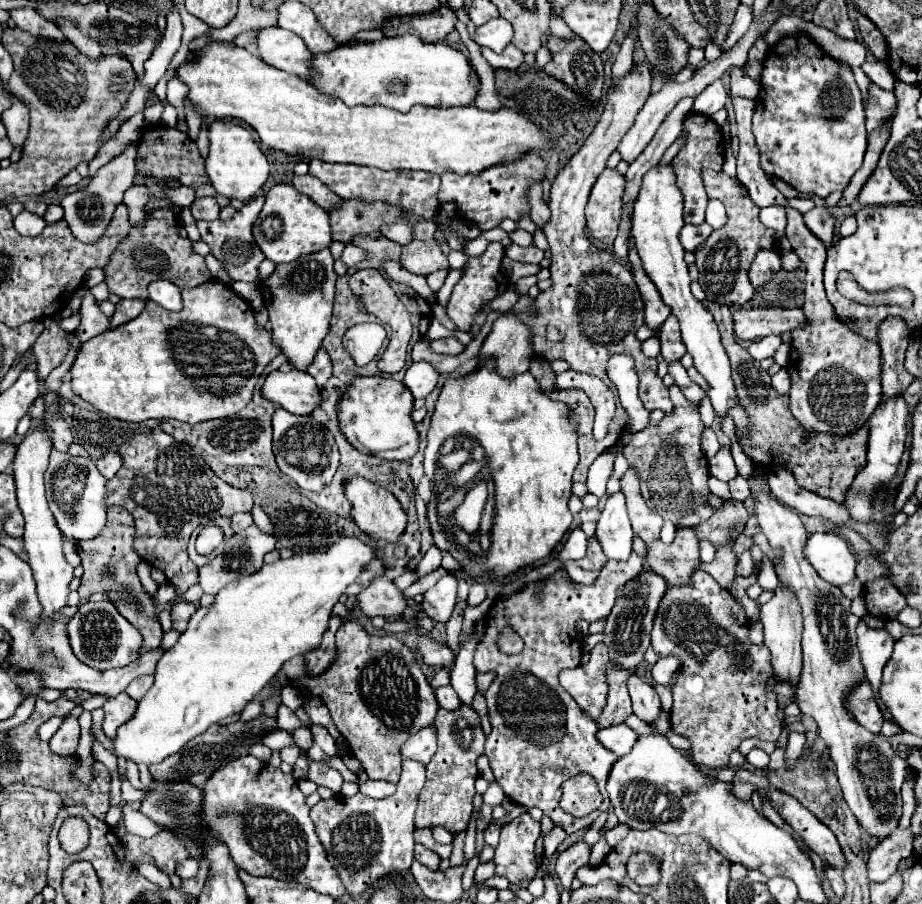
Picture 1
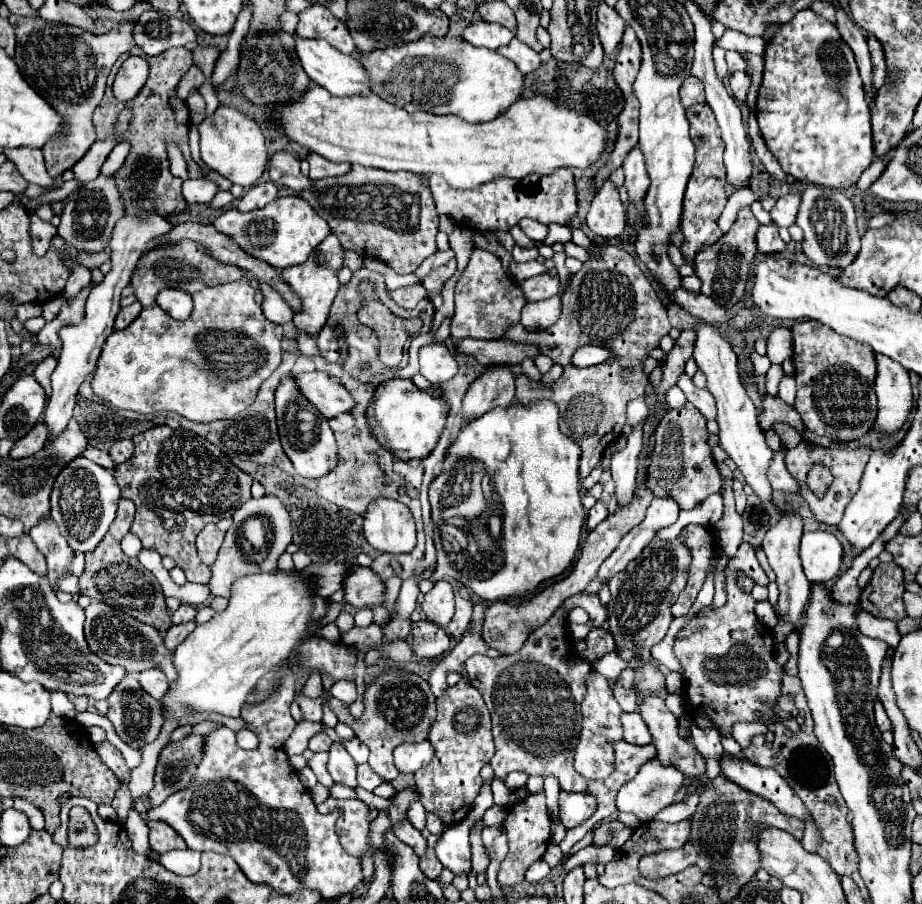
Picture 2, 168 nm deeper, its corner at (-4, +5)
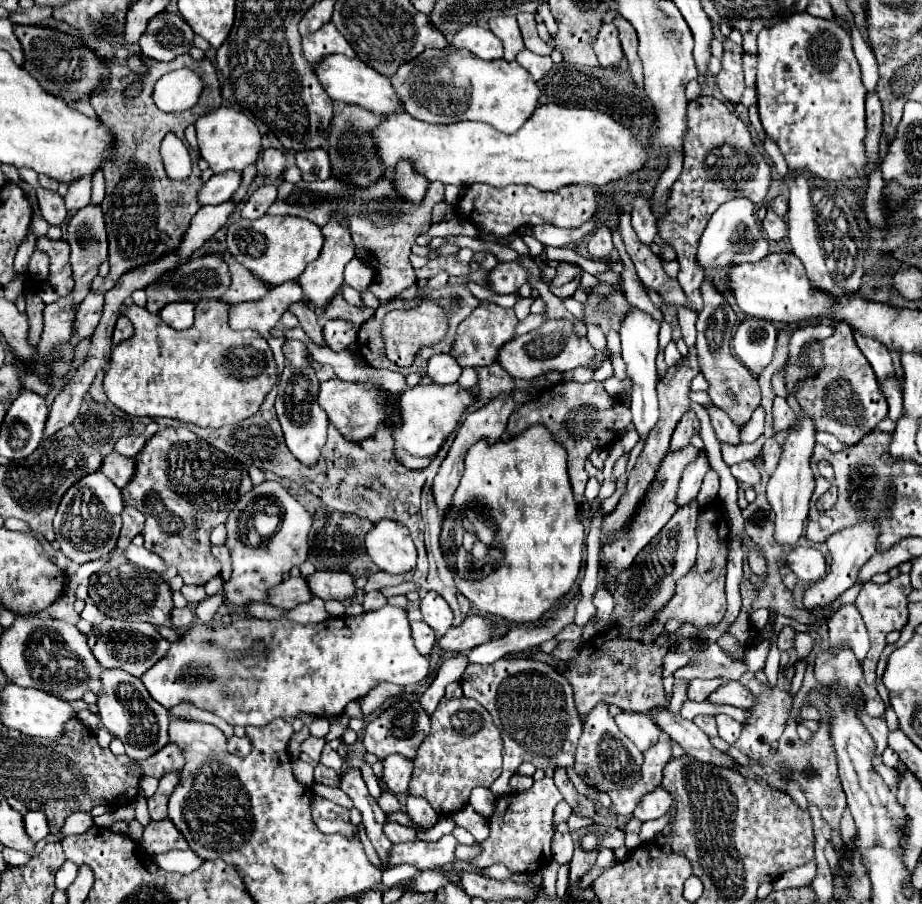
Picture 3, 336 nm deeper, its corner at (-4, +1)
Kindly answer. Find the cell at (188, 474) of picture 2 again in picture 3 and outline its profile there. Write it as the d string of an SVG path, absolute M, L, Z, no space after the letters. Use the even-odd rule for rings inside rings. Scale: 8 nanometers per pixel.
M167 427L157 431L147 441L143 451L135 457L135 461L137 461L135 479L131 479L131 483L121 493L123 493L125 505L139 509L147 519L141 533L145 537L145 549L157 553L167 567L175 567L187 585L205 585L209 579L217 577L221 571L221 563L211 553L209 535L217 525L225 523L237 499L253 487L247 467L231 459L227 453L215 449L207 441L199 439L195 433L191 433L185 427L179 427L179 429ZM195 515L203 519L203 523L197 529L191 527L191 519L195 519Z

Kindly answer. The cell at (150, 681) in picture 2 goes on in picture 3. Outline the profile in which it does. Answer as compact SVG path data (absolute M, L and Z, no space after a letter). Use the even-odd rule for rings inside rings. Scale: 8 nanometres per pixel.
M385 605L377 611L365 611L359 617L341 615L329 617L321 623L295 623L291 619L239 619L237 623L223 625L221 621L195 623L185 631L177 643L171 645L167 655L141 677L147 691L165 709L183 701L207 709L229 725L263 727L273 719L295 719L301 713L315 717L339 717L347 703L365 697L379 683L411 685L429 675L429 659L415 651L407 611ZM253 643L265 643L265 649L255 651Z

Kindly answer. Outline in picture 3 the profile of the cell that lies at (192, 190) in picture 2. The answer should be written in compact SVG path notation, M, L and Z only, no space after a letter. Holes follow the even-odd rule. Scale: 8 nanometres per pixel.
M225 171L219 175L213 175L209 181L205 181L203 191L199 193L201 205L219 205L223 201L229 201L233 193L241 185L241 173L239 171Z

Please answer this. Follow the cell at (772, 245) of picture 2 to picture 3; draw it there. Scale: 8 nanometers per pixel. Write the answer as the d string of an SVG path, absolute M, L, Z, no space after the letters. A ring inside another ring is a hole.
M767 209L767 217L763 219L763 229L767 231L767 237L771 241L781 241L787 235L787 223L785 217L775 215L771 209Z

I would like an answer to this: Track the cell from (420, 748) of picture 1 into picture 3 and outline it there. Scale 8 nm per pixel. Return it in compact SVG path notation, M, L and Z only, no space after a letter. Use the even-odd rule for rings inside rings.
M399 755L385 757L381 785L393 795L407 793L407 785L411 781L411 767L413 767L413 763L405 757L399 757Z

